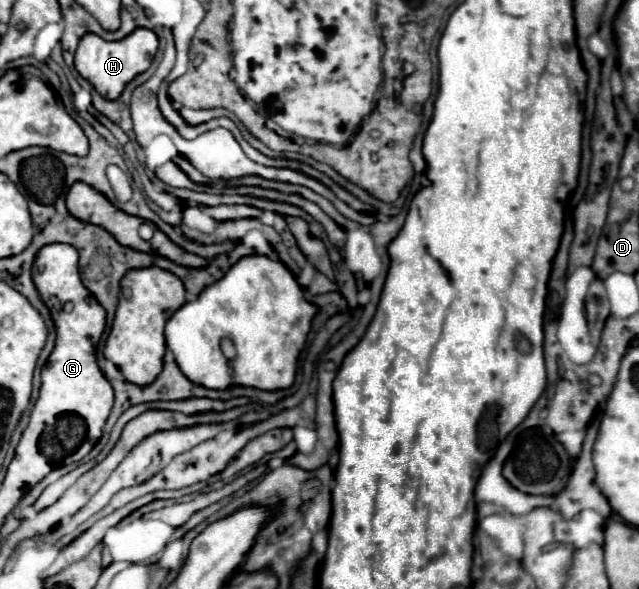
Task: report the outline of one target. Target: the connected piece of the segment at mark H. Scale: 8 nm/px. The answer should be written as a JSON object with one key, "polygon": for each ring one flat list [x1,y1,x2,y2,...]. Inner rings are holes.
{"polygon":[[143,27,135,29,125,39,111,41,111,43,101,39,95,33,87,33,79,41,79,47,75,51,75,69,79,71,79,75,83,79,87,79,97,89,97,93,103,99,117,99,133,77,137,77,139,73,149,69,155,53,157,53,157,45,159,45,157,35,151,29,143,29]]}

